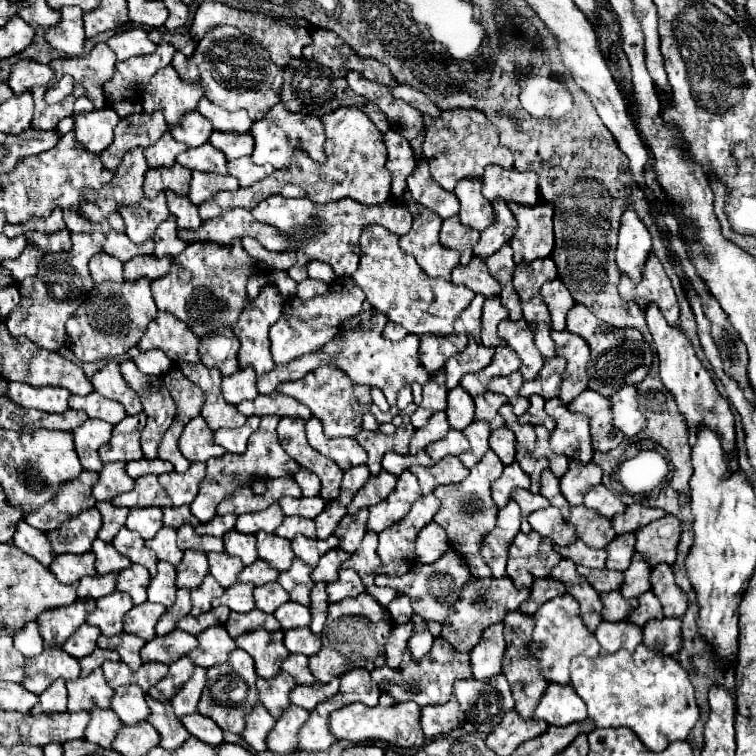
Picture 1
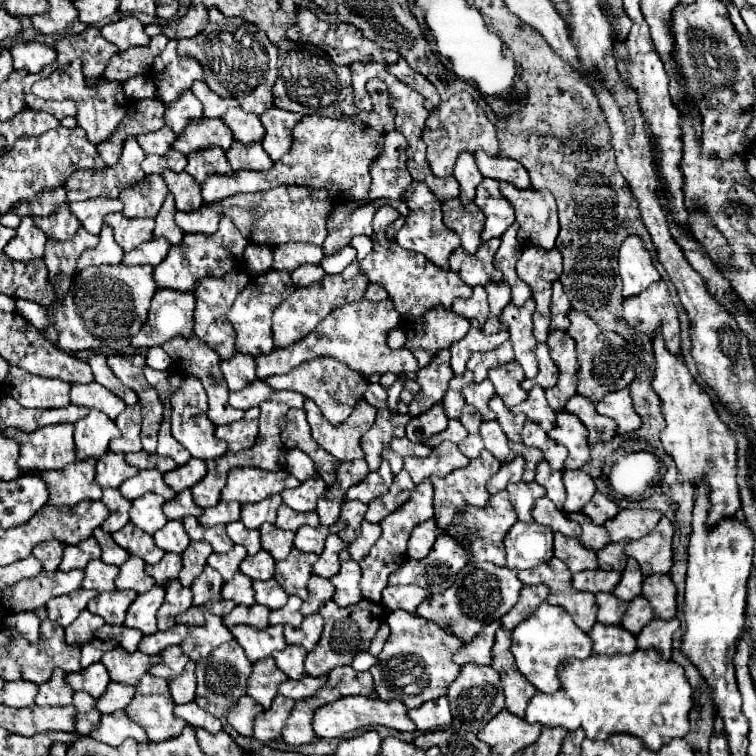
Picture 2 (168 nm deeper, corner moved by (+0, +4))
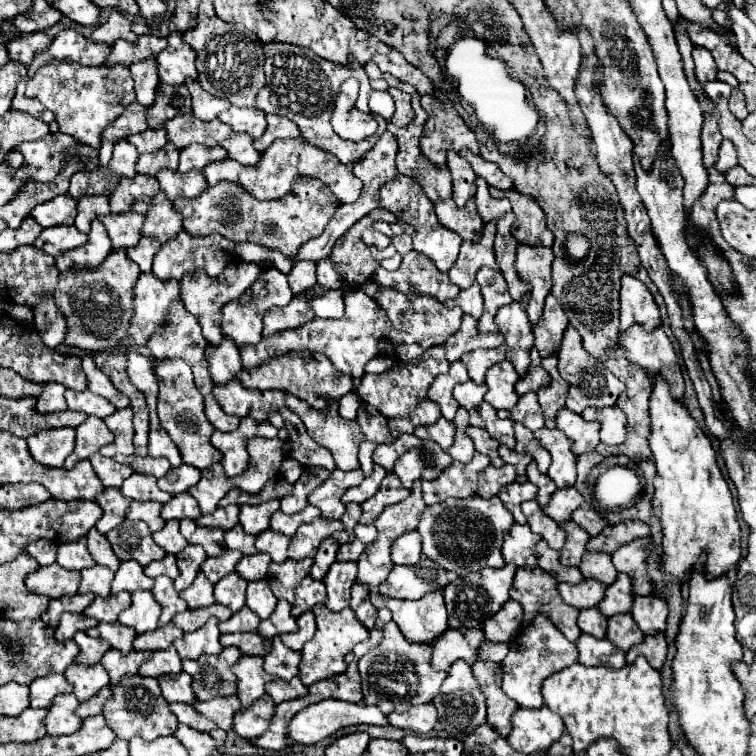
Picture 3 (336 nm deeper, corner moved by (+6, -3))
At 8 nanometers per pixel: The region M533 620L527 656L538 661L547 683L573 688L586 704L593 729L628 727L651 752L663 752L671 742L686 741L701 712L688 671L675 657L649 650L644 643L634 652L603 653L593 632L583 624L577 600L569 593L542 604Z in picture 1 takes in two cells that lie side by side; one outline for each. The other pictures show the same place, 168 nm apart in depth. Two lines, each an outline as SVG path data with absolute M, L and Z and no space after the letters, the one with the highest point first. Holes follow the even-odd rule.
M569 593L548 600L533 614L534 629L527 646L527 656L538 661L539 669L547 683L569 685L569 664L574 657L585 656L596 658L600 655L601 646L593 632L583 624L579 605Z
M644 643L634 652L601 652L596 658L574 657L569 664L570 683L587 707L595 728L628 727L651 752L663 752L675 741L686 741L701 716L688 671L675 657L649 650Z

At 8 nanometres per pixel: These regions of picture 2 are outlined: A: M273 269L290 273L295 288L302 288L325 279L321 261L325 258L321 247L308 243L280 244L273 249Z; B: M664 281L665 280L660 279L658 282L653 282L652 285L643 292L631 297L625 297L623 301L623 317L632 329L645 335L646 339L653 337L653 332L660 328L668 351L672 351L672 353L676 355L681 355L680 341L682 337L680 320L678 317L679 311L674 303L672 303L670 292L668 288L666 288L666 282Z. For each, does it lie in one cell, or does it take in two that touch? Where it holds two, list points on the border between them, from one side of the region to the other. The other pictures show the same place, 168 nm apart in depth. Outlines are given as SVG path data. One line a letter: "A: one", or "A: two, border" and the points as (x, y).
A: two, border (319, 264), (299, 264), (289, 272)
B: one

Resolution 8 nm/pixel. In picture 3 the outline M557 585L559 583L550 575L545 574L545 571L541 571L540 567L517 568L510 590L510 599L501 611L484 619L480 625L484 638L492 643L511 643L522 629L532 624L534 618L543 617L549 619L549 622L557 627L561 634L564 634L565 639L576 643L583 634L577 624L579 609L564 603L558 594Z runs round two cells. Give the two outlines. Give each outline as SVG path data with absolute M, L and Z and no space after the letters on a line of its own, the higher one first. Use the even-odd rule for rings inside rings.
M522 567L517 568L514 582L510 590L510 598L517 601L521 605L524 614L522 616L521 628L526 629L532 624L534 618L547 618L557 630L564 634L565 639L576 643L582 635L580 627L578 627L577 620L579 617L579 609L564 603L557 591L557 581L545 571L541 571L540 567Z
M510 598L501 611L484 619L480 625L484 638L492 643L511 643L522 630L523 614L521 605Z

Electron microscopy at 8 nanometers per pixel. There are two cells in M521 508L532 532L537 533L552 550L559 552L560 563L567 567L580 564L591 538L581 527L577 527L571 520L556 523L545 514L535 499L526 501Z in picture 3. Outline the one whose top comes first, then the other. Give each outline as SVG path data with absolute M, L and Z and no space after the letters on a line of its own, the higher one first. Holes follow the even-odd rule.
M535 499L526 501L521 508L532 532L537 533L552 550L559 552L565 542L565 532L560 528L559 523L546 515Z
M571 520L559 525L565 532L564 546L559 551L559 562L567 567L576 567L583 559L586 545L591 537L585 534L585 531L581 530L581 527L577 527Z

